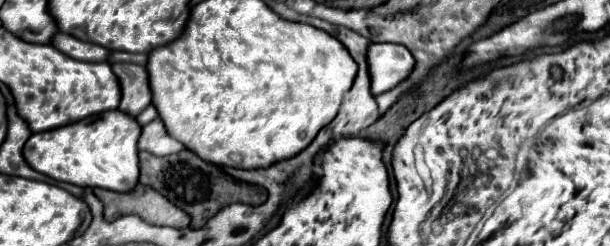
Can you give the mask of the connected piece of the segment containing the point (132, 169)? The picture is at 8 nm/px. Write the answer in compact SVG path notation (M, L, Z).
M104 111L52 131L30 135L22 155L32 169L56 181L126 193L136 187L140 173L136 137L140 137L140 125L136 125L134 117L120 111Z

